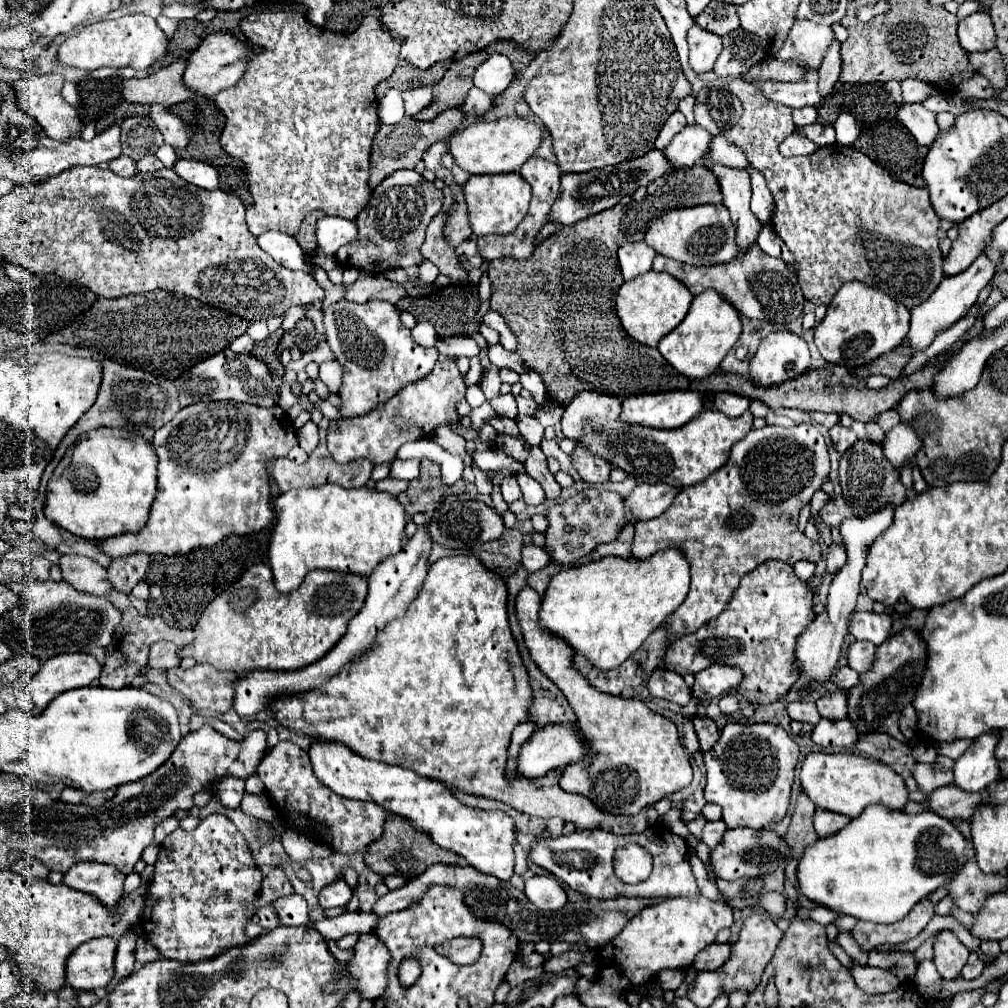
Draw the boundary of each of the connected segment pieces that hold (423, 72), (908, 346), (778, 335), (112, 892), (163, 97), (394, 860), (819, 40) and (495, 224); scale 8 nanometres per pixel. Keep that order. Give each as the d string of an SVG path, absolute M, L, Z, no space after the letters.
M400 59L392 77L388 77L386 81L382 81L376 87L376 97L378 99L384 97L384 93L388 89L406 91L406 89L414 89L414 87L424 87L424 85L436 85L436 81L440 81L440 77L446 73L448 65L450 65L450 61L438 61L430 69L418 69L418 67L410 65L408 61Z
M980 255L966 271L958 273L958 275L948 275L942 279L942 283L938 285L938 289L928 297L928 301L916 305L910 313L912 313L912 319L910 319L910 333L906 335L902 347L910 353L910 357L926 351L932 341L944 333L946 329L950 329L952 325L956 325L962 317L968 315L970 307L976 303L978 299L978 293L988 285L988 281L992 279L992 275L996 273L994 265L986 259L986 255Z
M776 331L762 339L756 355L750 359L748 379L760 387L780 385L780 381L804 375L810 363L810 349L802 337Z
M80 861L64 873L62 883L70 889L96 895L104 905L112 907L122 897L124 873L114 865L104 865L98 861Z
M176 61L146 79L128 79L122 83L122 95L130 103L146 103L146 105L176 105L182 103L194 93L184 87L182 73L186 69L186 61Z
M390 815L386 819L382 837L376 839L368 847L368 851L364 855L364 861L372 867L372 871L376 871L382 877L386 877L386 875L398 875L398 877L402 877L406 881L414 879L420 873L424 873L426 867L430 867L434 863L450 863L450 865L464 865L466 863L456 853L446 851L446 849L438 847L436 843L432 843L432 839L426 833L414 829L414 825L408 819L396 817L396 815Z
M798 21L790 29L784 45L776 51L774 59L798 61L804 67L820 67L824 51L832 41L834 41L834 33L828 25Z
M518 173L504 175L472 175L464 185L464 199L468 205L468 221L472 223L472 233L480 235L504 235L512 233L520 221L524 221L530 205L530 185Z

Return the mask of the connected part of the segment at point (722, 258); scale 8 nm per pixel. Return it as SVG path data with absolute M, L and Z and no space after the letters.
M698 205L668 211L650 225L644 235L644 243L650 245L658 255L696 267L728 263L736 255L734 225L724 205Z

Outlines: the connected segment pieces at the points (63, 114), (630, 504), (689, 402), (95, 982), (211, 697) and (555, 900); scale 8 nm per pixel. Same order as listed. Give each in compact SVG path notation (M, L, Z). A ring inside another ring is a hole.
M56 71L46 73L46 75L30 75L26 79L20 79L20 81L12 83L16 103L40 123L40 127L46 131L48 137L58 139L58 141L64 141L68 137L76 137L76 135L80 135L80 129L82 129L82 123L78 119L76 109L70 107L60 93L62 83L64 83L64 77Z
M638 483L636 489L626 497L628 521L636 523L642 519L654 519L662 515L672 505L676 493L680 493L680 489L672 485Z
M666 391L632 395L622 403L620 421L652 429L678 429L702 411L702 395L694 391Z
M112 937L92 939L68 957L66 981L76 991L106 989L114 977L116 941Z
M196 665L192 669L168 669L168 683L176 687L194 707L226 713L232 705L232 683L238 673L222 673L210 665Z
M530 877L530 879L526 879L524 893L540 911L562 909L568 901L562 885L554 877Z

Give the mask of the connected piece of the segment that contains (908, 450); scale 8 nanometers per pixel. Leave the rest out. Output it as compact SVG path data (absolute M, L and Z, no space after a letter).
M900 423L900 425L896 425L892 431L888 431L884 435L882 449L884 449L884 455L888 457L888 461L894 467L902 467L920 449L920 439L910 427L904 427Z

